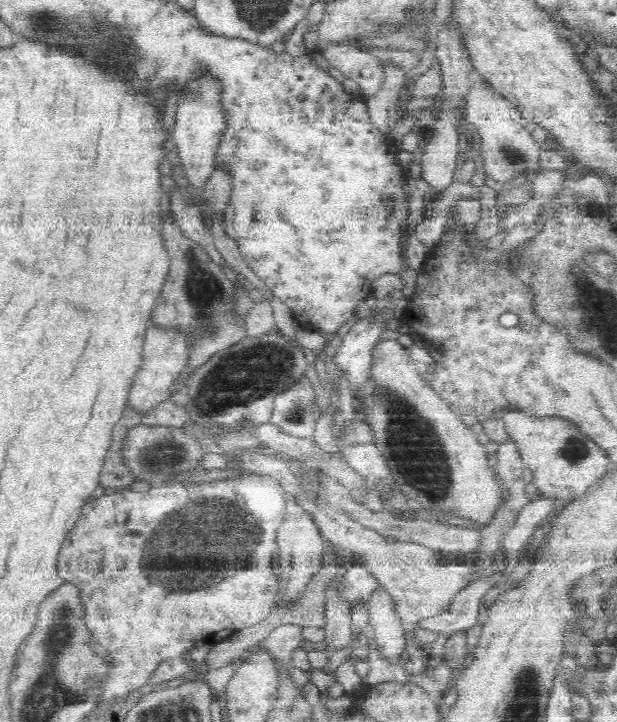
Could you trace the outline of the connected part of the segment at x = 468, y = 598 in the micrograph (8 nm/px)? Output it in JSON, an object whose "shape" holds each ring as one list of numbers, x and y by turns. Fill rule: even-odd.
{"shape":[[504,572,494,574,495,576,468,584,451,600,452,608,448,612,438,612,436,615,420,619,418,627,444,637,454,636,472,628,477,624,478,609,481,607,482,598,490,588,495,587,503,574]]}

